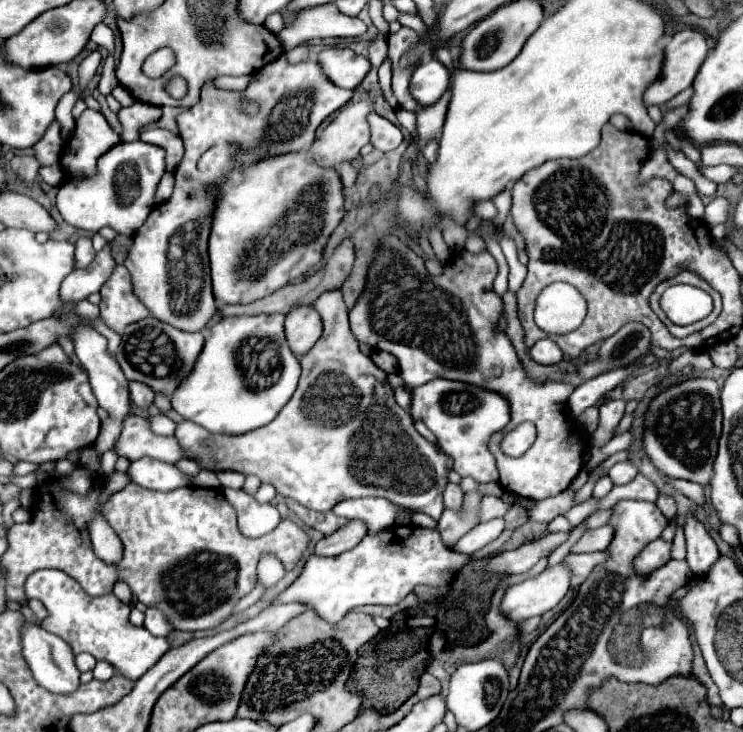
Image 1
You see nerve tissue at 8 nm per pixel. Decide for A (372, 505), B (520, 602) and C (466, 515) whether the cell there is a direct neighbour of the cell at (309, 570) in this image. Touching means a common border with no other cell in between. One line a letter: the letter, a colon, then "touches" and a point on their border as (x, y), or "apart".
A: touches (382, 529)
B: apart
C: touches (442, 538)

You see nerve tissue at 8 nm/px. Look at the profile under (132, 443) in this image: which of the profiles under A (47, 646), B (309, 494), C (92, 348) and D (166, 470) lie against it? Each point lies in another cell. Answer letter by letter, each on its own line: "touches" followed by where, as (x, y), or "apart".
A: apart
B: touches (179, 445)
C: touches (121, 430)
D: touches (153, 458)

